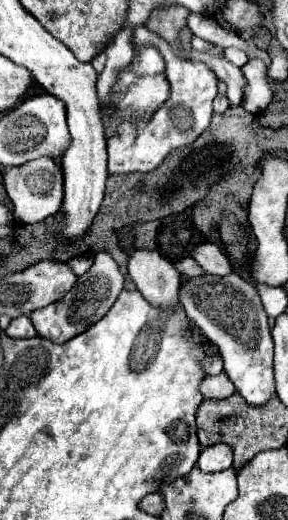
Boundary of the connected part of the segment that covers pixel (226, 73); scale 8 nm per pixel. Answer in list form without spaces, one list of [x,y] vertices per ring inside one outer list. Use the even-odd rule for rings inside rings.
[[[183,30],[183,44],[187,46],[187,54],[191,60],[203,60],[207,62],[215,74],[219,76],[219,80],[223,80],[227,84],[227,98],[233,106],[241,106],[243,102],[243,90],[247,86],[247,80],[241,72],[241,68],[233,66],[229,60],[225,60],[219,54],[209,54],[209,52],[197,52],[191,48],[191,30]]]

